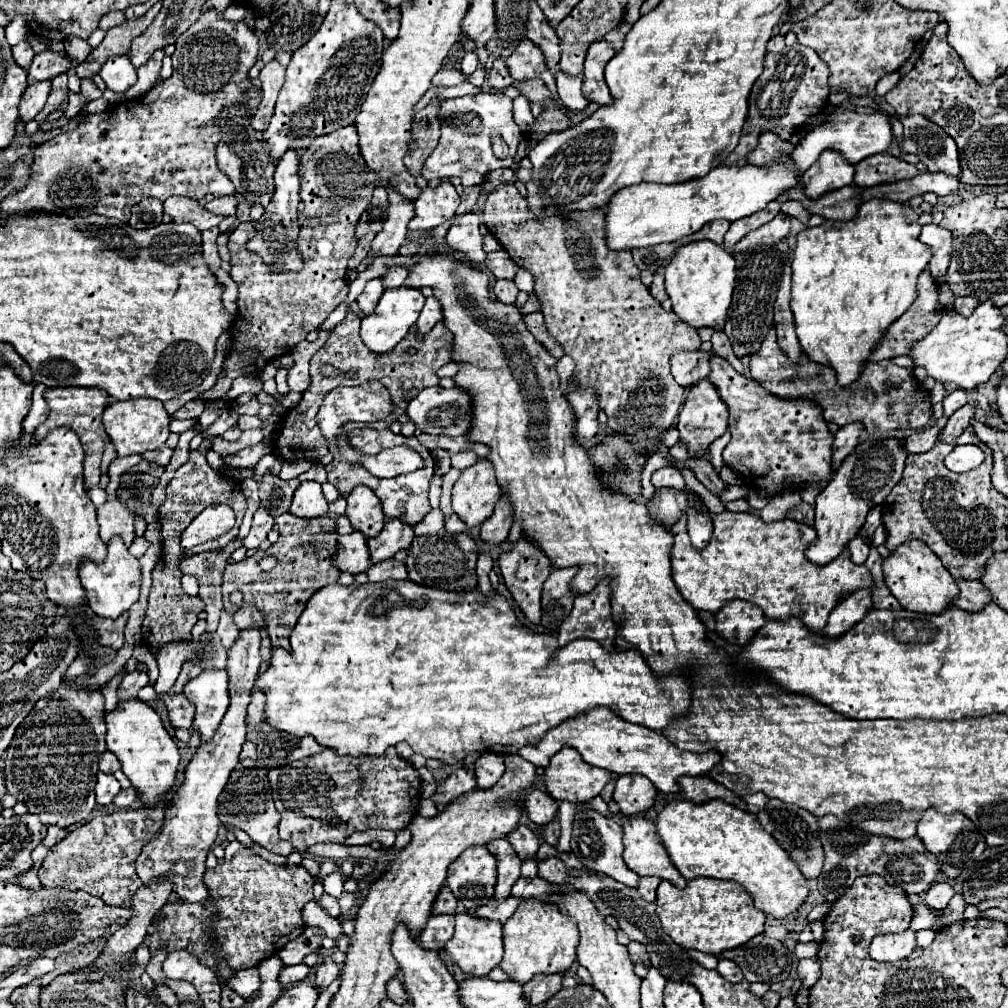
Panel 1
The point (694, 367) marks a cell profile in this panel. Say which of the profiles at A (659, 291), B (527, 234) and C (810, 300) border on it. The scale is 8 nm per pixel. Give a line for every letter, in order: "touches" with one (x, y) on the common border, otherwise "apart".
A: apart
B: touches (670, 367)
C: apart

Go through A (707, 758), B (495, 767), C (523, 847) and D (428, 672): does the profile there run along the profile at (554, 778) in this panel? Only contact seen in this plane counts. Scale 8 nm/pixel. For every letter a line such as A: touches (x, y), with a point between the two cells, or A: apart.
A: touches (580, 756)
B: apart
C: apart
D: apart

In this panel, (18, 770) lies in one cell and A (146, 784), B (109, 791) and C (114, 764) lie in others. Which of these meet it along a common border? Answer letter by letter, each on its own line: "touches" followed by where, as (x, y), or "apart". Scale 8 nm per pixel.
A: touches (106, 730)
B: touches (94, 790)
C: touches (99, 759)

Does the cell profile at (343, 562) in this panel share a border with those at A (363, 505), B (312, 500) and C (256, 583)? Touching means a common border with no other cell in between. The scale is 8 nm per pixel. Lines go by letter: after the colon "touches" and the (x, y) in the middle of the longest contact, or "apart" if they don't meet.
A: touches (361, 532)
B: apart
C: touches (336, 555)

